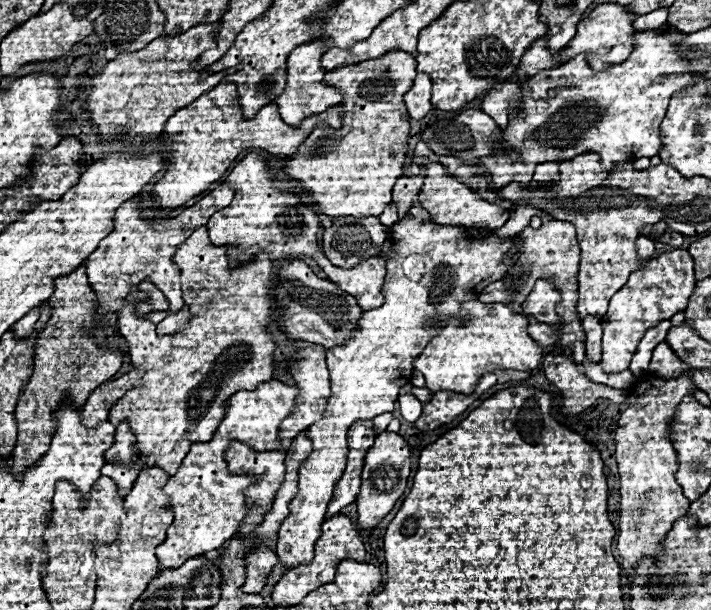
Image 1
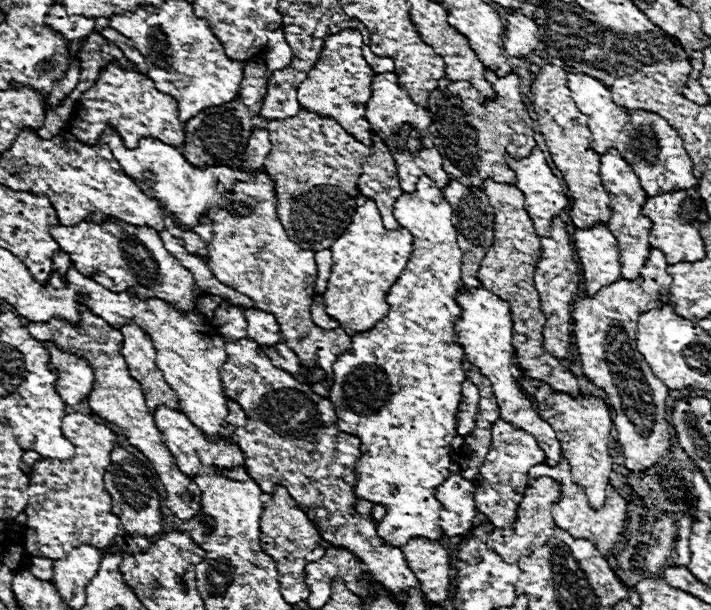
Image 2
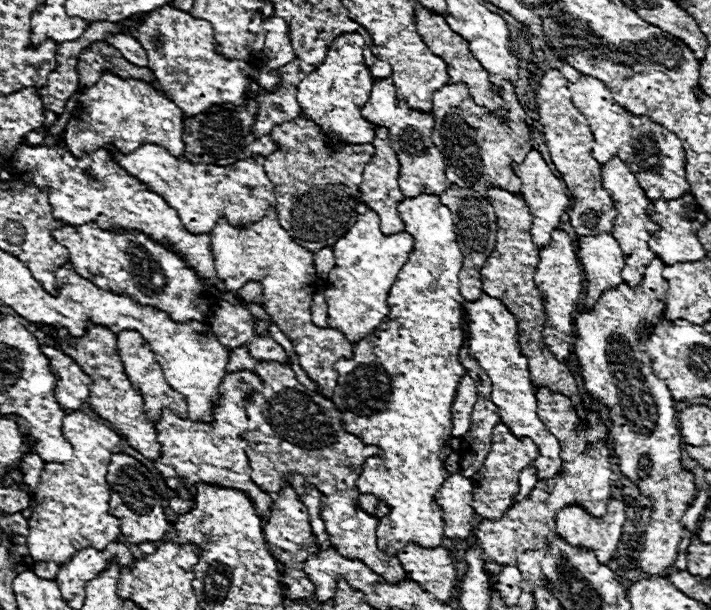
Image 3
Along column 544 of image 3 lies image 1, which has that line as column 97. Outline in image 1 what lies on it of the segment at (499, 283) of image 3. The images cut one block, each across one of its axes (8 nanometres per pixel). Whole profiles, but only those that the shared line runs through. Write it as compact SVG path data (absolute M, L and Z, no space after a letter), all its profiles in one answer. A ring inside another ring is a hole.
M80 266L68 276L56 278L54 284L54 294L48 298L50 320L38 332L32 358L32 376L26 382L26 388L22 390L16 406L16 422L20 430L12 454L12 470L16 478L24 476L24 472L36 466L40 456L48 452L50 440L58 426L54 420L54 412L64 404L64 400L72 400L70 404L74 408L82 408L90 392L96 390L100 384L112 380L122 366L122 354L118 350L98 348L90 334L90 328L96 326L96 320L110 322L114 326L116 314L106 314L104 318L96 314L96 294L88 284L84 266Z

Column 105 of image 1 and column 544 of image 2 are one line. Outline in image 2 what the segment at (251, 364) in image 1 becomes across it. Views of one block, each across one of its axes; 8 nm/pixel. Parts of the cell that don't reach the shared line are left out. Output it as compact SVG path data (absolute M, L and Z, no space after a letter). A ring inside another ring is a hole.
M562 458L560 464L554 466L554 468L544 466L544 464L534 466L534 470L528 472L528 482L536 480L536 478L540 478L540 476L550 476L550 478L562 482L562 498L560 498L560 502L554 504L554 508L552 508L552 516L554 516L556 526L562 528L562 530L568 530L568 534L572 534L574 538L592 540L594 546L598 548L600 556L606 558L606 556L610 554L610 550L614 548L618 536L622 534L624 520L626 520L626 500L624 500L620 494L616 494L616 490L612 488L612 484L608 484L608 494L606 494L606 504L604 504L604 508L598 510L598 512L592 510L592 508L588 506L588 500L586 500L586 496L584 496L584 490L582 490L578 484L572 484L572 480L570 480L570 466L568 466L568 462L566 462L564 458Z

